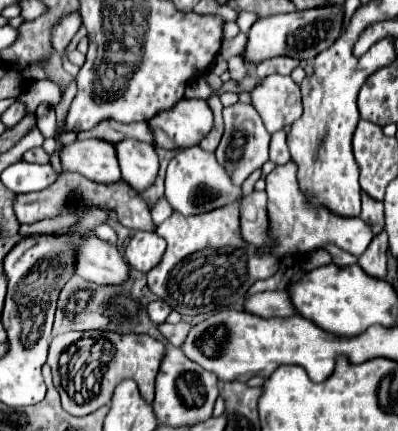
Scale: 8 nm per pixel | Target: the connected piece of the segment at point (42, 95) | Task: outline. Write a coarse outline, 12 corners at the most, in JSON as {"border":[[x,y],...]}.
{"border":[[47,79],[33,81],[19,95],[33,113],[43,101],[57,105],[61,89]]}

